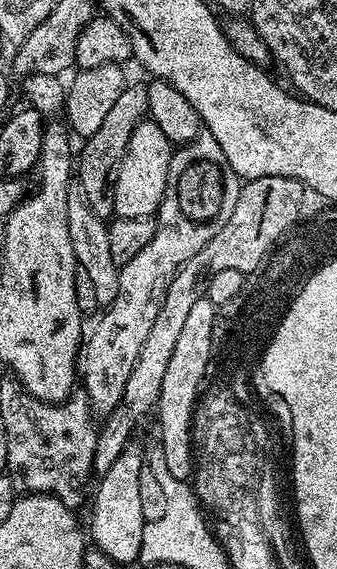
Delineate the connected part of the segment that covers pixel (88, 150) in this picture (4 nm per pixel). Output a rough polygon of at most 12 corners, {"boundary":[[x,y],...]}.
{"boundary":[[130,82],[76,156],[75,181],[103,220],[131,133],[148,114]]}

